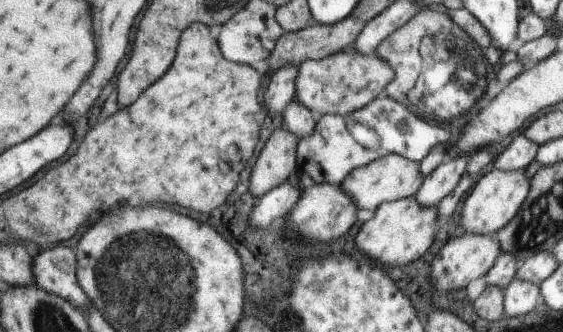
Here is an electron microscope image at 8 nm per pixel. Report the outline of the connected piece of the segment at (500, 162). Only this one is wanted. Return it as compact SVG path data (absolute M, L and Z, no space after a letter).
M522 133L514 136L511 142L497 155L494 161L494 169L502 169L504 171L524 170L535 160L535 154L539 146L532 142Z

